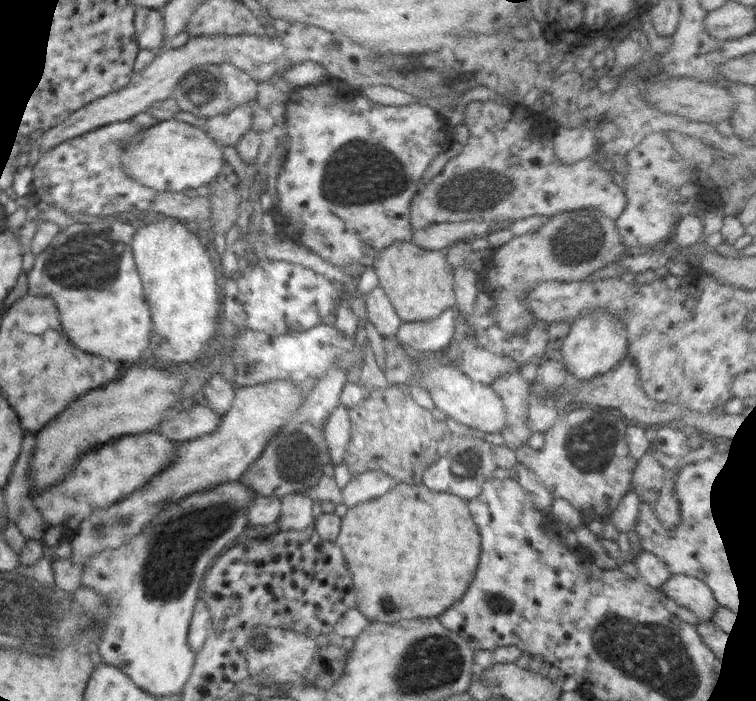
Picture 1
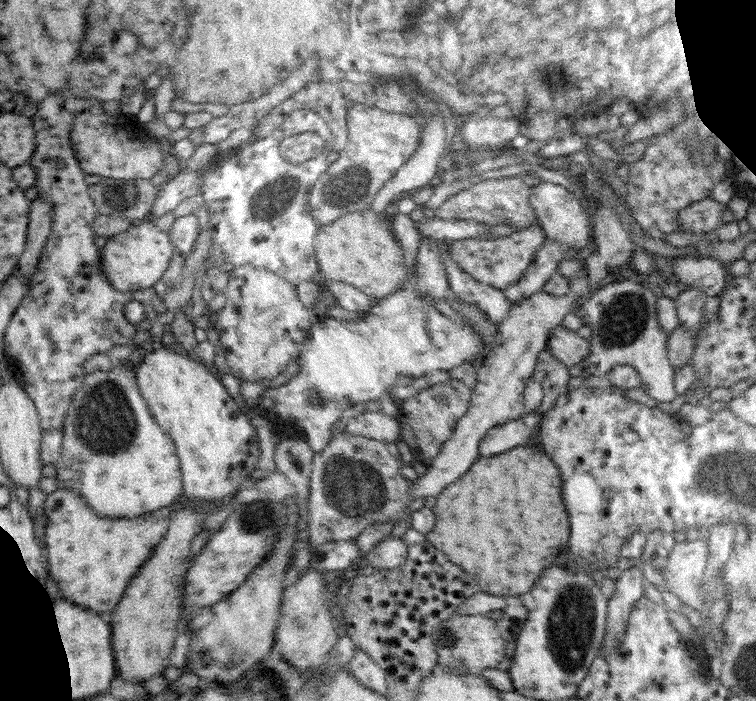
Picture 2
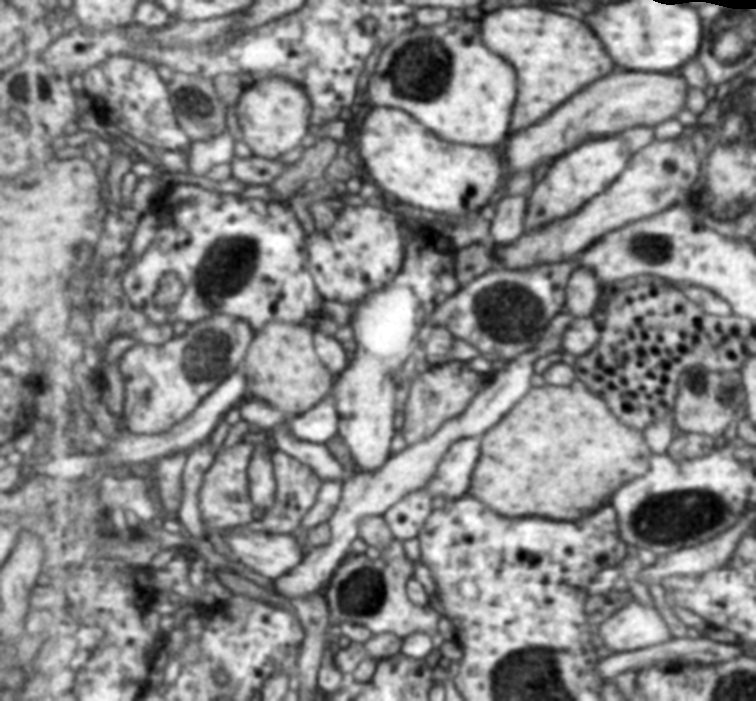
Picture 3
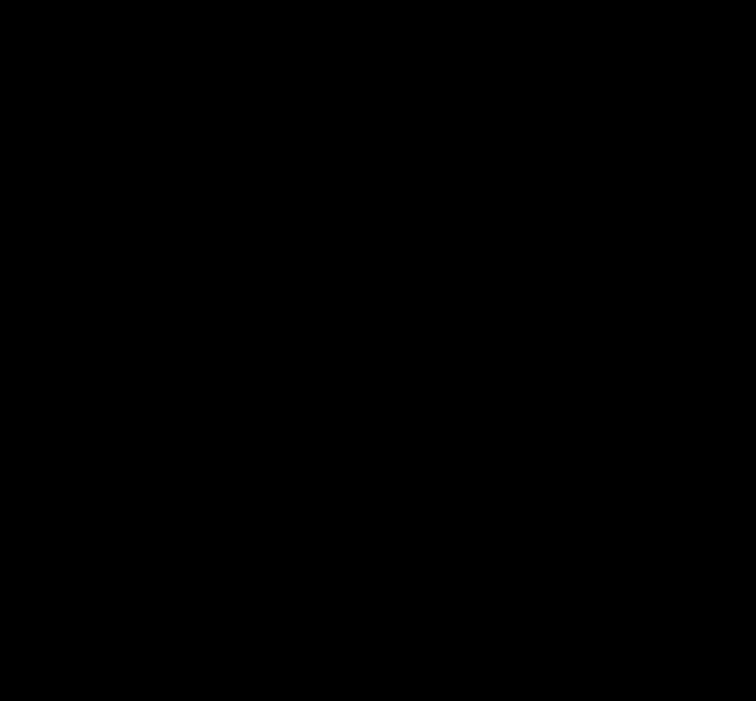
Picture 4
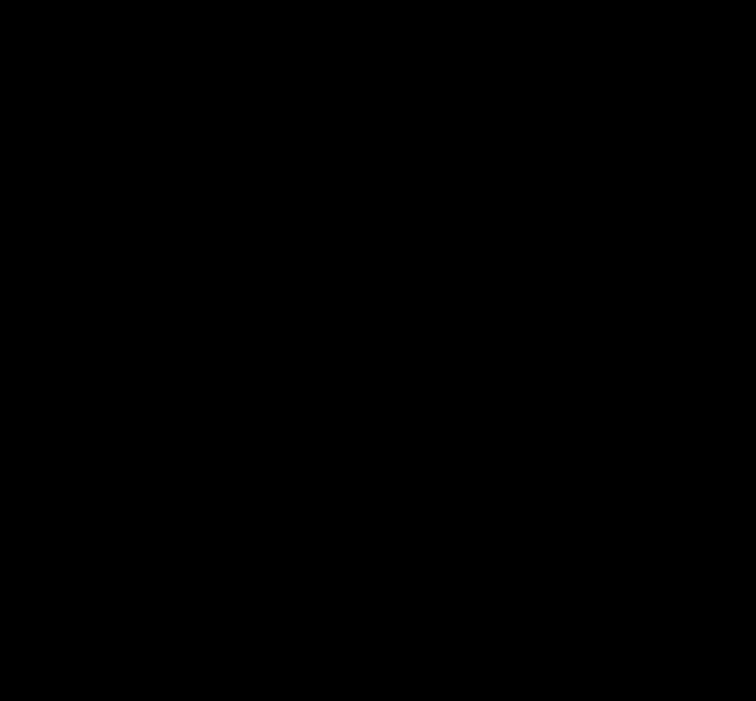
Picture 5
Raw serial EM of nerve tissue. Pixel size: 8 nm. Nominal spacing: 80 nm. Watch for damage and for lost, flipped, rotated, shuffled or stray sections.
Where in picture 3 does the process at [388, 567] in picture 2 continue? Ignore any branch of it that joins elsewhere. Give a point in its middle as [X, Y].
[580, 339]

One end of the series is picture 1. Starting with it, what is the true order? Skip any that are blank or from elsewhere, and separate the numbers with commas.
1, 3, 2

